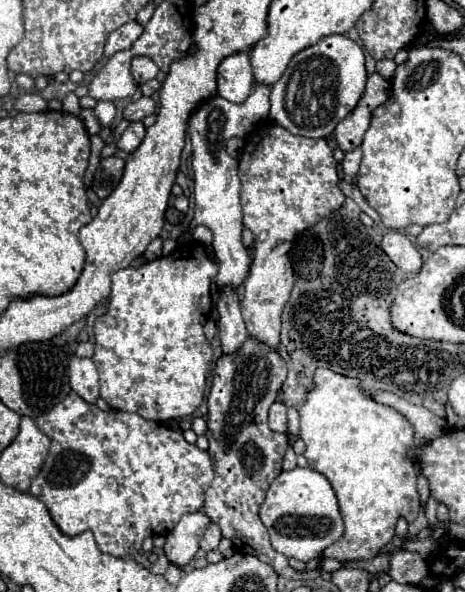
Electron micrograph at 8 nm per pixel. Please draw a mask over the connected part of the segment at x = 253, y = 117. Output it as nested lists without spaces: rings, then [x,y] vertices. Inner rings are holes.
[[[258,84],[242,104],[224,100],[220,94],[204,100],[188,118],[188,136],[192,142],[192,172],[194,172],[194,218],[186,230],[192,230],[196,224],[208,226],[214,234],[212,248],[224,248],[218,254],[217,292],[212,294],[215,306],[220,289],[230,286],[236,290],[248,276],[250,256],[244,244],[240,242],[242,234],[242,206],[240,206],[240,178],[238,178],[238,160],[226,152],[226,142],[232,136],[246,136],[252,128],[260,126],[268,118],[270,110],[270,86]]]

